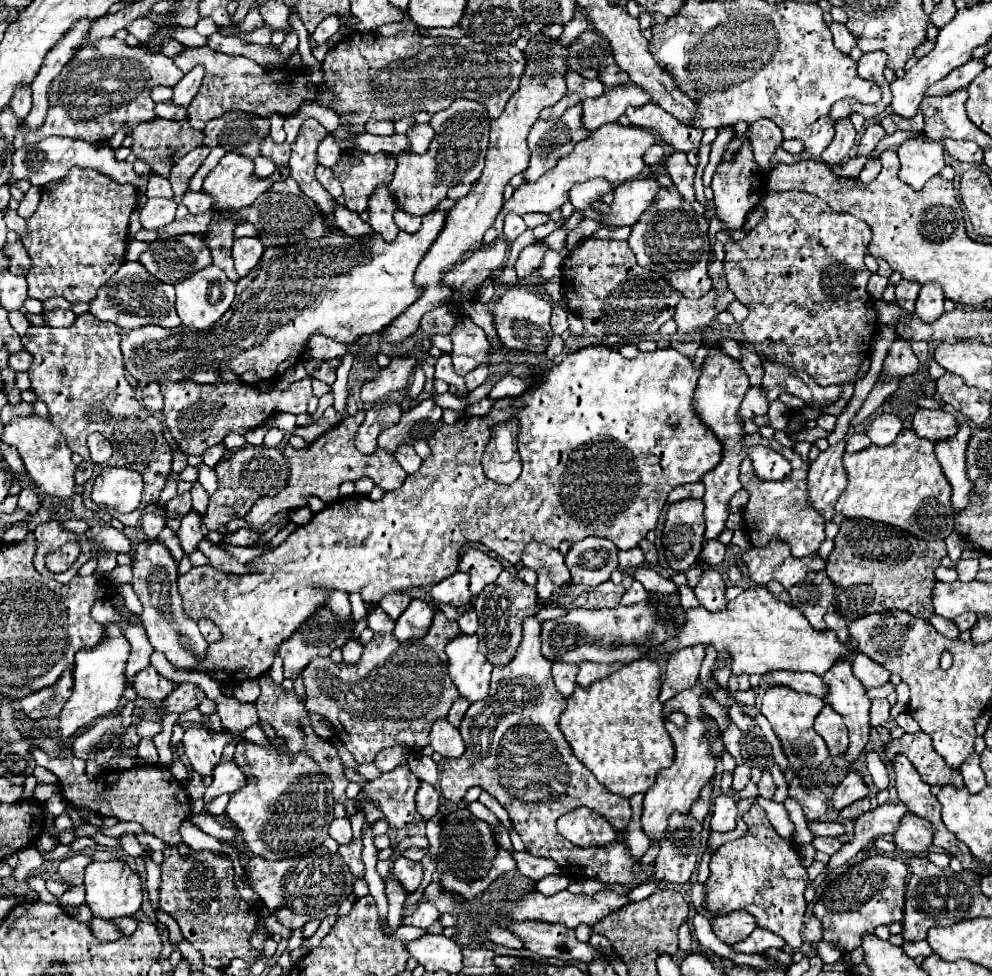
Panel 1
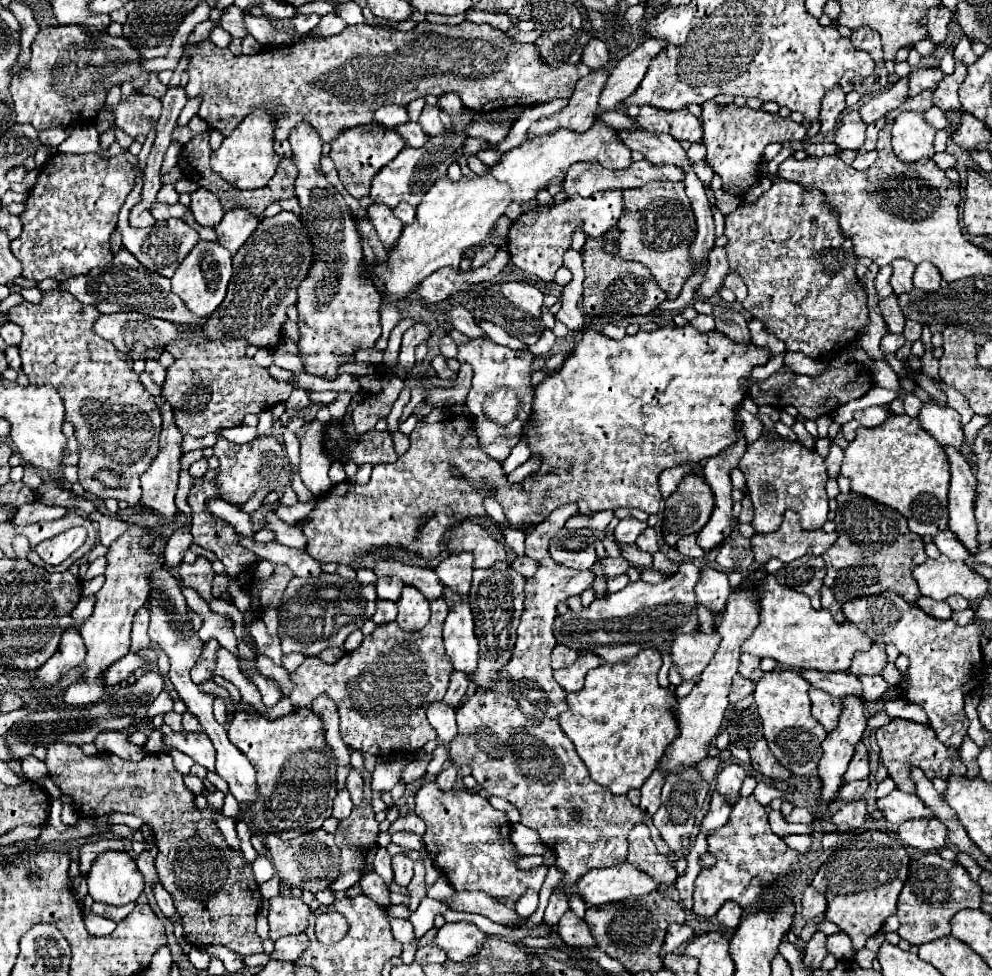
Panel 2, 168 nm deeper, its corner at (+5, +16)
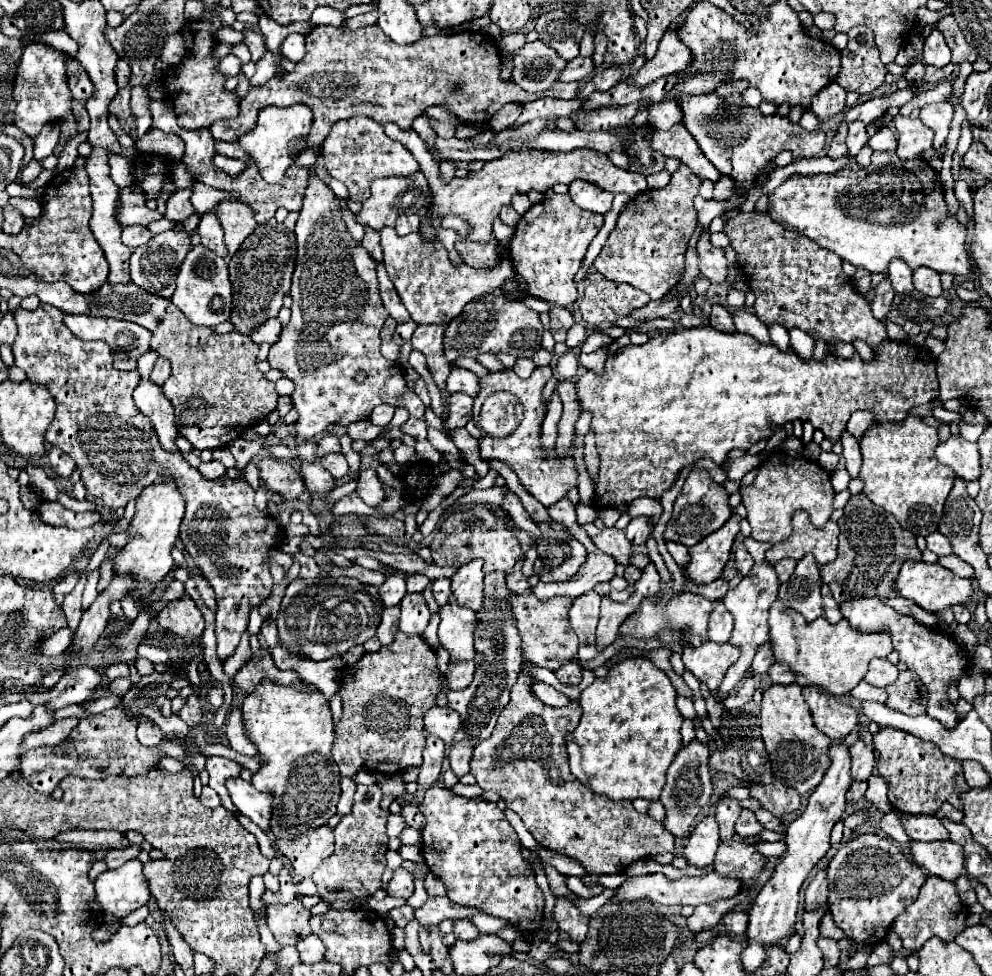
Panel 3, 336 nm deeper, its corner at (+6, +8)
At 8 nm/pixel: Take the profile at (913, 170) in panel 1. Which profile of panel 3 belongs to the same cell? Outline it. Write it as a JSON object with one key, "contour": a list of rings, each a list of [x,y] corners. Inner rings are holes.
{"contour":[[[895,116],[893,124],[897,128],[897,156],[903,160],[907,158],[919,158],[923,150],[929,150],[933,144],[933,130],[927,128],[919,118],[905,118],[905,116]]]}

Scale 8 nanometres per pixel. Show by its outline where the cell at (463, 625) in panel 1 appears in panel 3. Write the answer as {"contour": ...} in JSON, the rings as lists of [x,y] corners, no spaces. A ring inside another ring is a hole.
{"contour":[[[437,578],[437,580],[433,580],[431,590],[433,590],[433,596],[435,596],[437,604],[439,604],[439,606],[443,606],[443,604],[449,600],[449,596],[451,596],[449,578]]]}

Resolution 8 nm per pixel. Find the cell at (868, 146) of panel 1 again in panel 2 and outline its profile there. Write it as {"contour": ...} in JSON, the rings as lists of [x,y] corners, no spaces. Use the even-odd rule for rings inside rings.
{"contour":[[[850,110],[844,118],[842,124],[838,126],[836,134],[834,134],[834,144],[838,144],[838,148],[848,148],[848,150],[858,150],[862,148],[864,140],[866,140],[866,124],[862,124],[862,118],[858,116],[858,110]]]}

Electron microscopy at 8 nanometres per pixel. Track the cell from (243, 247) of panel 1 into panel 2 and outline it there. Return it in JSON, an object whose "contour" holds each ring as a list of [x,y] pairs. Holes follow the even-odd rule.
{"contour":[[[244,208],[230,210],[224,214],[222,222],[216,226],[218,228],[218,242],[234,256],[234,252],[238,252],[238,248],[246,242],[246,238],[250,238],[250,234],[258,226],[258,222],[260,220]]]}

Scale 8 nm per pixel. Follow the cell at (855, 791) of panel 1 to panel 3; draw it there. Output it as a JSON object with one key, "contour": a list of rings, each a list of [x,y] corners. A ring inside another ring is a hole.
{"contour":[[[857,740],[849,748],[851,752],[851,776],[853,780],[867,780],[871,776],[871,770],[875,766],[873,750],[865,746],[863,740]]]}

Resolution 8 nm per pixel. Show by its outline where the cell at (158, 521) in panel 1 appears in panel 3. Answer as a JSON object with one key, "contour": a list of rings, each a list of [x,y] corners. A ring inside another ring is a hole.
{"contour":[[[211,460],[211,462],[205,462],[199,466],[199,472],[205,476],[205,478],[221,478],[227,474],[227,468],[217,462],[217,460]]]}

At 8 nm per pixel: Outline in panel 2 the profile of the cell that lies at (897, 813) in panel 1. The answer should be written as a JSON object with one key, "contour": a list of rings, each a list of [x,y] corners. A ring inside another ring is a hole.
{"contour":[[[894,790],[888,796],[878,798],[876,808],[892,824],[900,824],[900,822],[910,820],[910,818],[932,816],[932,812],[920,802],[920,798],[916,794],[906,794],[902,790]]]}

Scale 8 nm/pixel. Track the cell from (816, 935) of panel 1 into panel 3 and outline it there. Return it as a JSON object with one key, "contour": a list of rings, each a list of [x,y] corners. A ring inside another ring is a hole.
{"contour":[[[819,870],[819,872],[813,876],[813,880],[809,882],[807,890],[805,890],[805,902],[807,902],[805,908],[813,910],[813,908],[817,908],[817,906],[821,906],[821,904],[827,904],[827,902],[825,902],[827,884],[829,884],[829,882],[827,882],[827,876],[825,876],[825,870]]]}

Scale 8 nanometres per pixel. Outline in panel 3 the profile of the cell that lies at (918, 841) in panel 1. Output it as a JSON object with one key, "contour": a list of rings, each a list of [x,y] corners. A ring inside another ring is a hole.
{"contour":[[[911,842],[911,854],[931,876],[955,882],[965,874],[965,850],[955,842]]]}

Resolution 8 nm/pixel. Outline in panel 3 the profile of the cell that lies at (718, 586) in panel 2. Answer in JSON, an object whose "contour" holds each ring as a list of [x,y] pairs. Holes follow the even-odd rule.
{"contour":[[[721,600],[713,602],[713,606],[715,610],[709,618],[709,640],[717,644],[725,644],[729,642],[729,636],[733,632],[733,616],[727,612]]]}

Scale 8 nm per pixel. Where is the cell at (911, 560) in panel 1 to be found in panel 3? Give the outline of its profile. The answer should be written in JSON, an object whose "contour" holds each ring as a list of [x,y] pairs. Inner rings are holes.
{"contour":[[[865,494],[851,496],[845,514],[839,520],[839,550],[835,562],[821,566],[821,580],[831,588],[837,602],[849,598],[889,598],[897,596],[893,582],[905,560],[921,560],[921,550],[915,546],[915,536],[901,528],[901,524],[879,506],[875,506]]]}

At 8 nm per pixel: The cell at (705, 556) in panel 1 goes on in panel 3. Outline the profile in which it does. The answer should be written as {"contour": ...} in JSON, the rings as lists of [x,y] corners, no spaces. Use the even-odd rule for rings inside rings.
{"contour":[[[667,542],[667,550],[669,554],[675,558],[675,562],[679,566],[685,566],[689,562],[689,550],[683,546],[683,544],[677,544],[677,542]]]}

